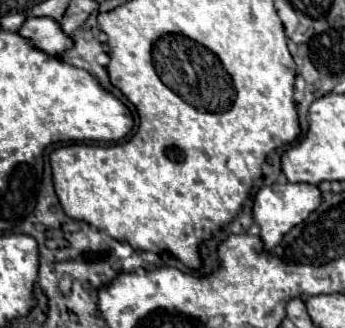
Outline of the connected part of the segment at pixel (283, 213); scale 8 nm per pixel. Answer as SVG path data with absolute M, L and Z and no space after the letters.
M272 184L272 186L264 186L258 190L256 200L254 200L254 222L260 226L260 238L266 246L266 250L272 250L280 244L280 240L284 238L284 234L288 234L296 224L304 222L308 218L308 214L312 214L322 202L320 190L314 184Z

